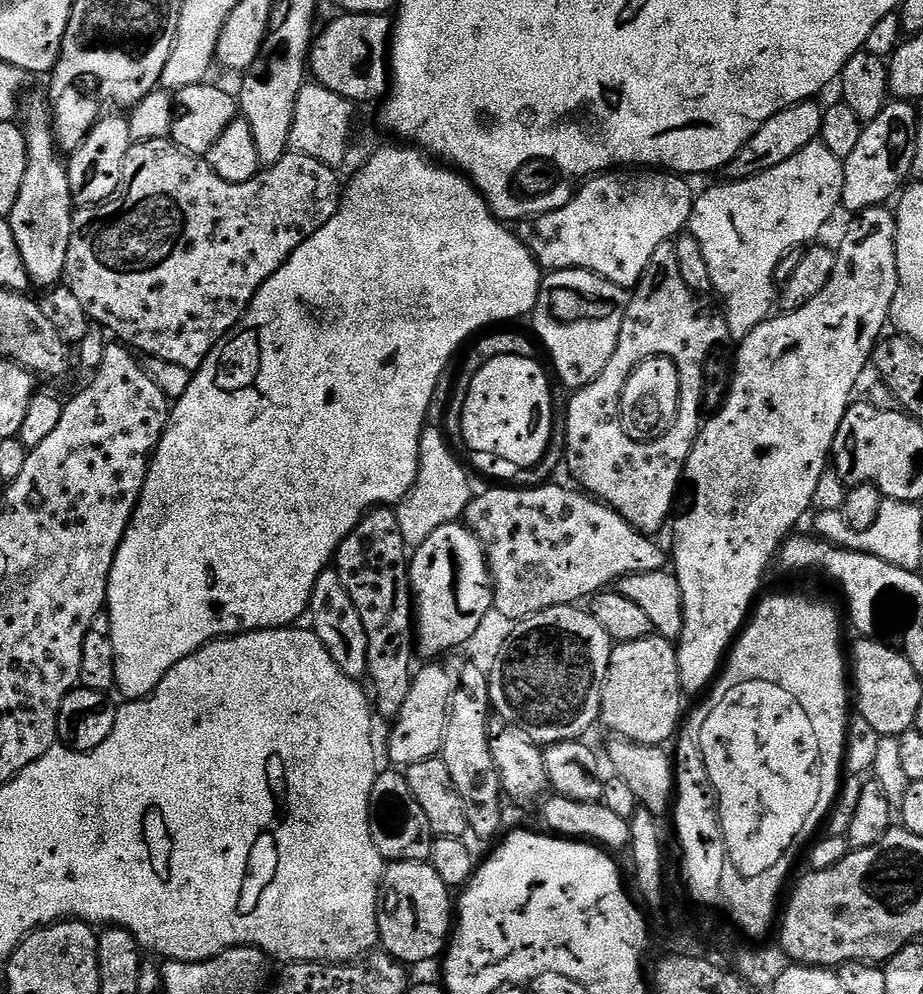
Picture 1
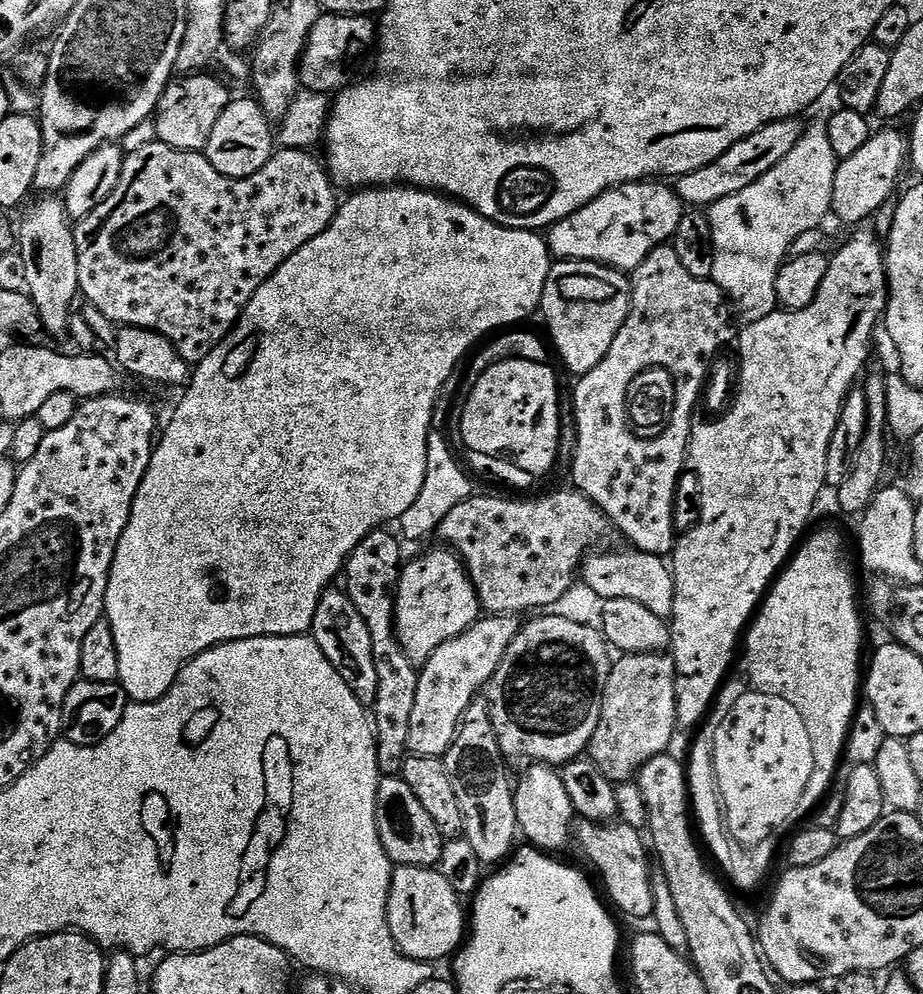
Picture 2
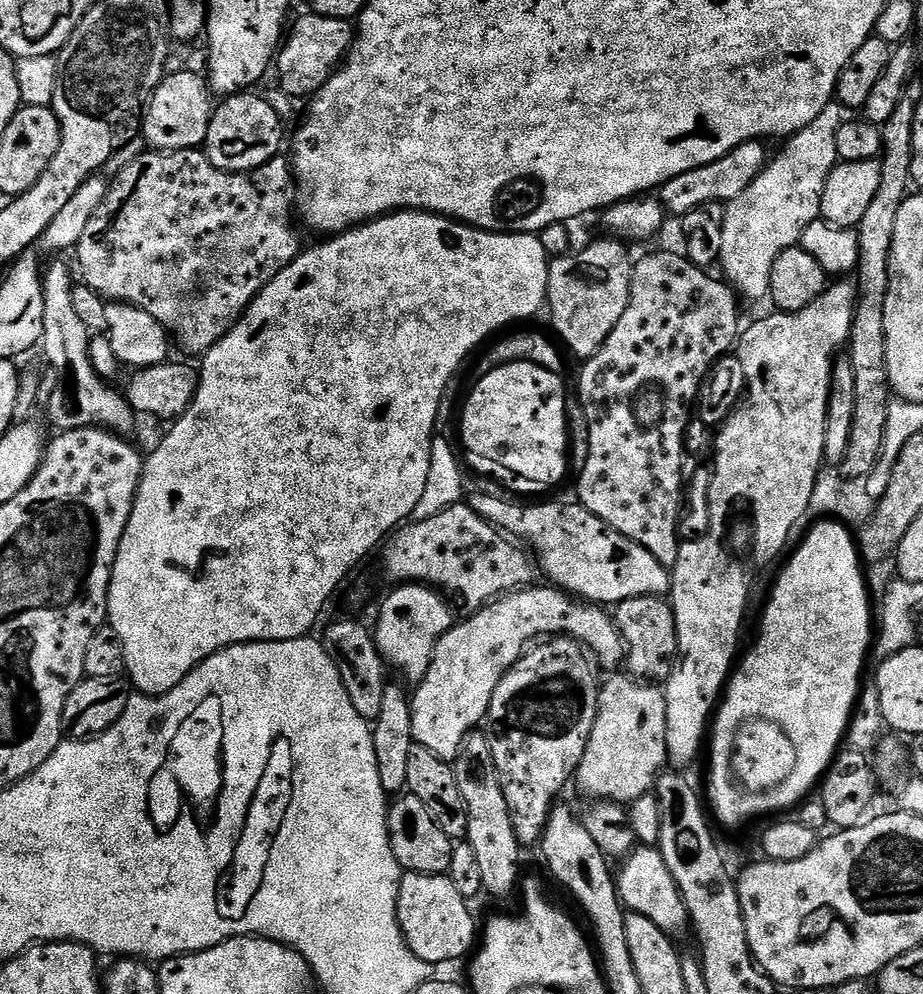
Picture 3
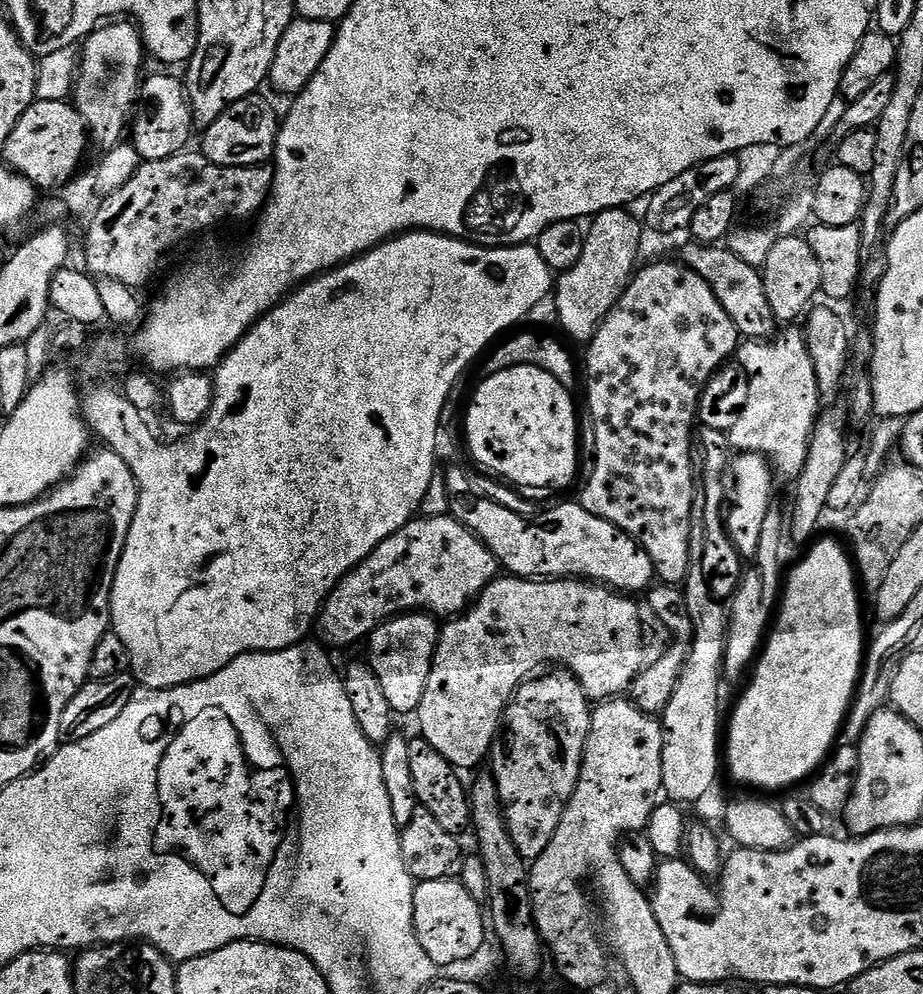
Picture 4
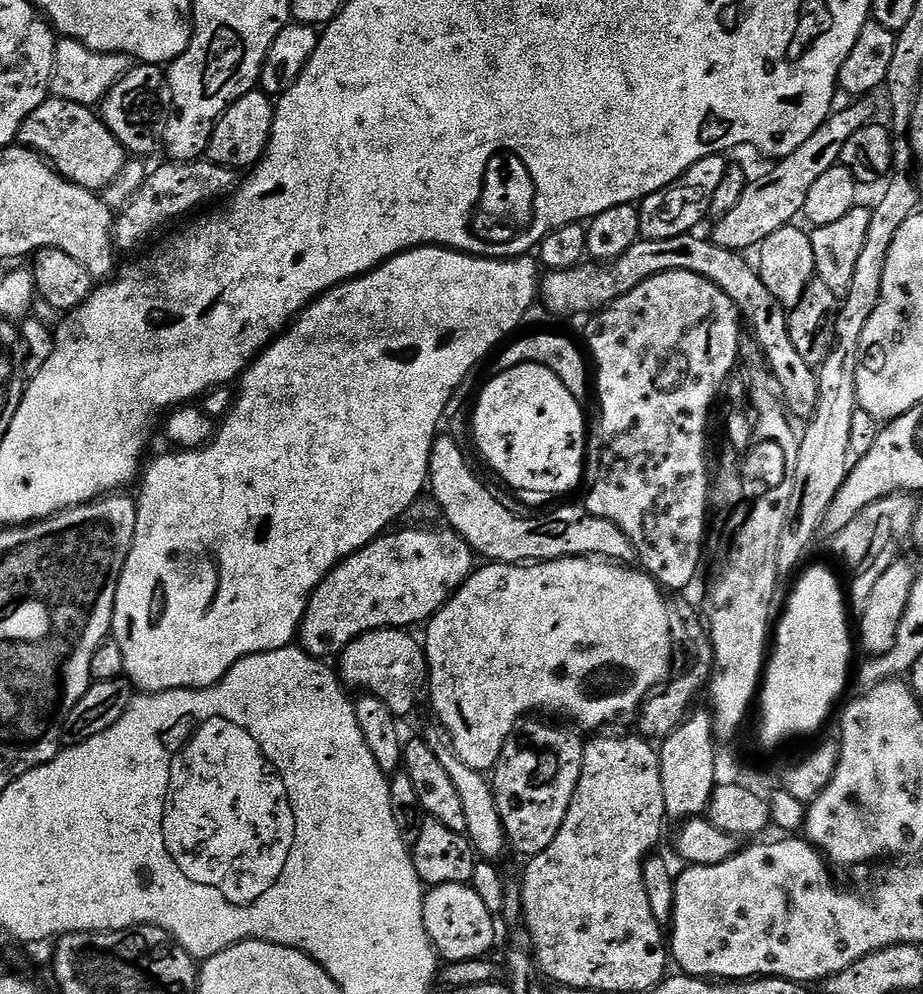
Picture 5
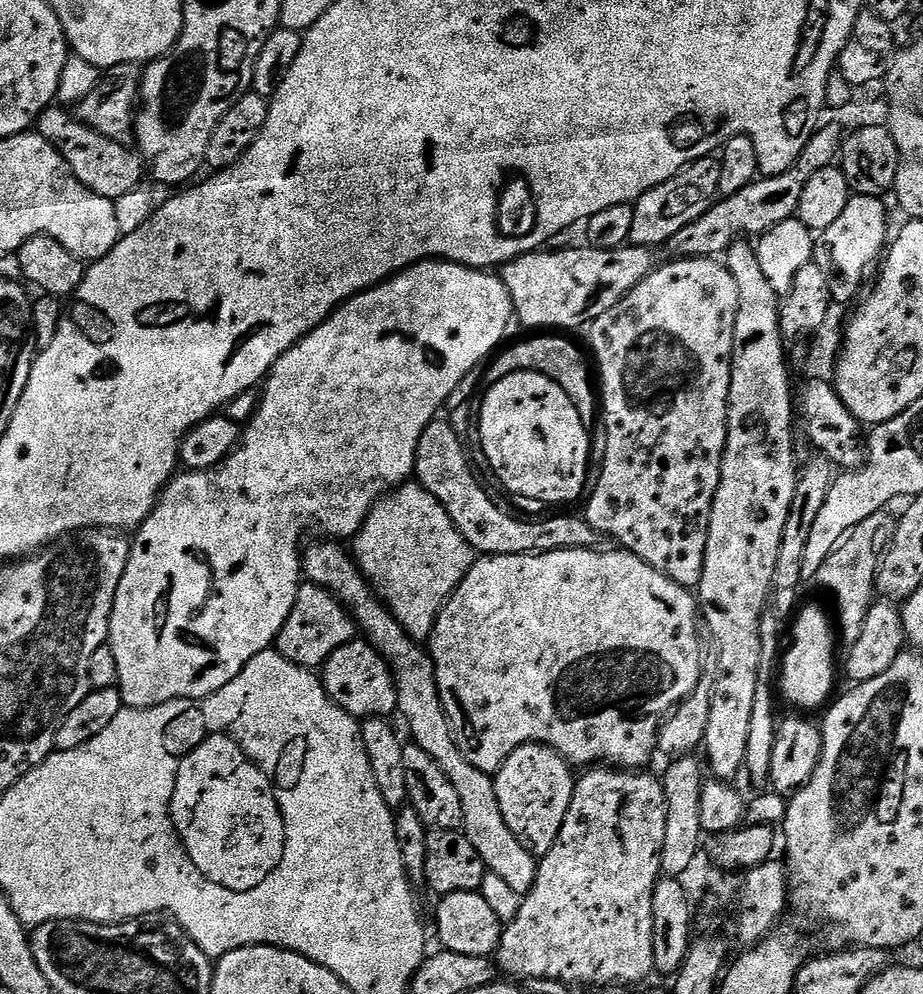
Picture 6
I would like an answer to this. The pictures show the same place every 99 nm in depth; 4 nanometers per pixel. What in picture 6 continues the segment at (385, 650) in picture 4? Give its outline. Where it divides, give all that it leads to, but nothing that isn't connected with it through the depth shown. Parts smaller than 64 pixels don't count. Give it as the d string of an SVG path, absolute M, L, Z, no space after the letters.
M363 638L351 640L346 646L334 650L324 663L322 679L328 697L351 716L388 718L396 712L396 677L377 648Z

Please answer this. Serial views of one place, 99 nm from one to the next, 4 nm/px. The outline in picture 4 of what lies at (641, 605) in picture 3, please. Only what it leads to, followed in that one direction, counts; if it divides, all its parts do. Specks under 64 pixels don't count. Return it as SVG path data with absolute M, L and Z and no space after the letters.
M657 583L647 589L644 598L645 600L642 600L643 607L647 611L649 608L660 619L661 626L672 635L672 645L665 650L664 656L658 657L653 664L651 661L647 667L637 674L630 689L630 699L643 712L660 714L663 713L664 707L670 702L670 698L674 698L678 678L684 670L684 660L688 657L689 645L692 643L692 624L687 617L688 607L684 601L684 593L679 587Z

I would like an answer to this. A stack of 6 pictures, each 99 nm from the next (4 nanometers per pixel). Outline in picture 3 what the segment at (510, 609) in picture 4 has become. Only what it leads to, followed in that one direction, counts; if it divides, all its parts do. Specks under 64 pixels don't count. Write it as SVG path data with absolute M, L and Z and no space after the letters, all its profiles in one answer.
M555 586L536 587L522 588L519 592L510 592L507 596L493 600L480 611L471 613L467 617L469 620L464 620L461 624L460 621L453 623L450 631L438 641L426 678L421 684L415 685L414 695L411 697L412 738L415 743L426 746L426 750L438 754L438 758L455 761L464 739L473 735L474 730L479 729L476 728L479 724L481 727L485 723L494 690L498 690L498 682L502 682L504 675L520 661L529 645L541 638L569 636L571 640L584 645L601 669L616 668L619 664L621 667L626 656L624 639L620 637L615 619L609 613L607 616L603 607L581 602Z

